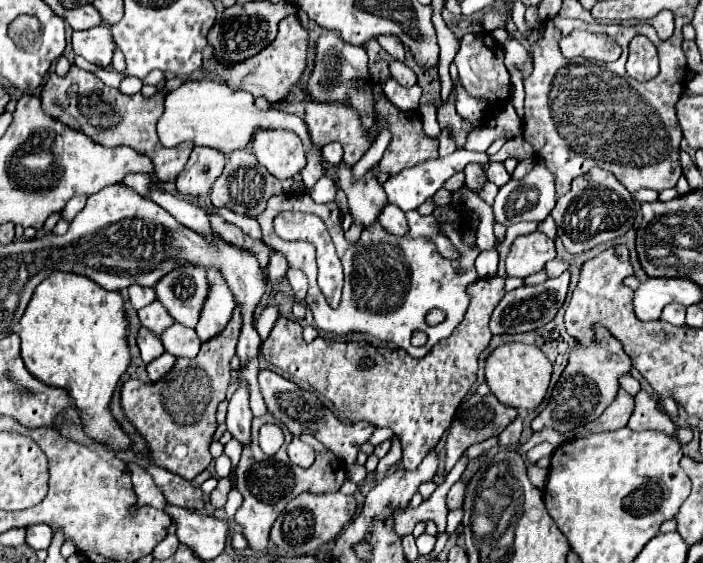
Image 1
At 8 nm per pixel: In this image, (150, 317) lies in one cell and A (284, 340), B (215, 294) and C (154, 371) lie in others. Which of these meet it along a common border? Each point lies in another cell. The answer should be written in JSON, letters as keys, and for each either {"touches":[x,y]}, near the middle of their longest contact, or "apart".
{"A":"apart","B":"apart","C":"apart"}

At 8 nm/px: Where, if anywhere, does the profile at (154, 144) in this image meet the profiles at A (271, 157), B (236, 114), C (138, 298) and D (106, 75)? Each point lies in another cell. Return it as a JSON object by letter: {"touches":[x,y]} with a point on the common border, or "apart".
{"A":"apart","B":{"touches":[158,135]},"C":"apart","D":{"touches":[103,82]}}

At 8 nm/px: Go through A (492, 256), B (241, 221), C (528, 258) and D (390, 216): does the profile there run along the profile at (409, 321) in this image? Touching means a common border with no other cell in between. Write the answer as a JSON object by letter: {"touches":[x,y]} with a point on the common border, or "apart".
{"A":{"touches":[474,265]},"B":{"touches":[260,228]},"C":"apart","D":{"touches":[390,232]}}

